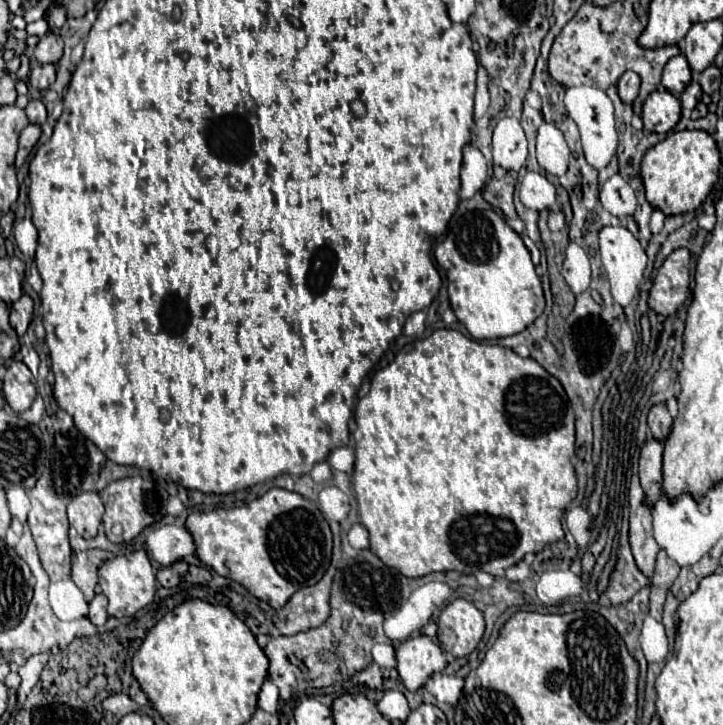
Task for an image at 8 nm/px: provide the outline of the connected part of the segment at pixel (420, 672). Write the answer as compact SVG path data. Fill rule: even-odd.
M427 635L411 637L397 647L397 671L409 691L421 689L429 675L443 671L445 665L445 653Z

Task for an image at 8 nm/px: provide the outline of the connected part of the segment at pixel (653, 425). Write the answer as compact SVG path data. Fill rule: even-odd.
M655 405L655 407L651 407L647 421L649 421L649 429L651 429L653 439L657 439L657 441L667 439L667 435L671 433L671 423L673 423L673 419L671 419L671 415L669 415L669 411L667 411L665 405Z

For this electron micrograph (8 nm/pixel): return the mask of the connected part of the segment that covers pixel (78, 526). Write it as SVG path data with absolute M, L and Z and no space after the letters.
M81 493L67 505L69 523L83 539L91 539L97 535L103 511L105 509L97 493Z

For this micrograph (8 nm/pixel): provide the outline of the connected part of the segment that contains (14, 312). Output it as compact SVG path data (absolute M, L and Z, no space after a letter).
M23 295L21 299L17 299L11 305L11 313L9 313L9 323L17 331L19 337L27 331L31 317L33 317L33 301L31 301L29 295Z

